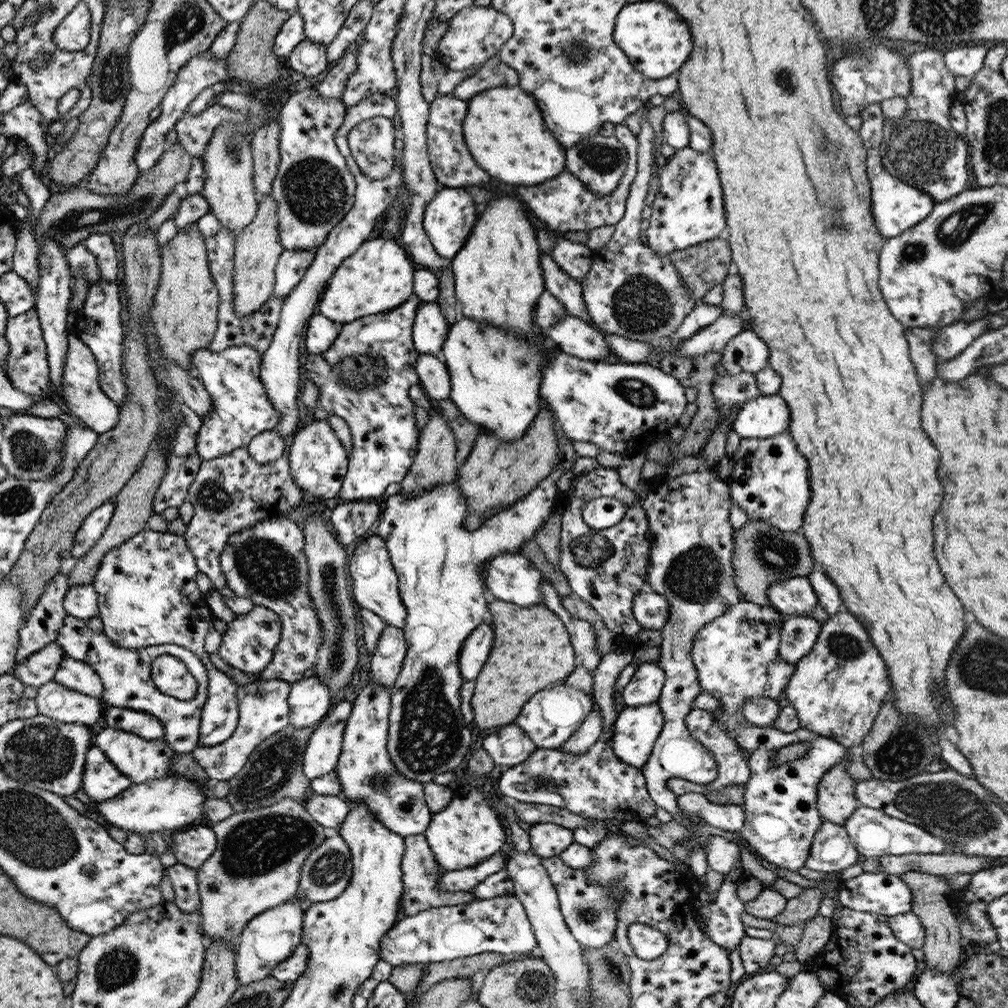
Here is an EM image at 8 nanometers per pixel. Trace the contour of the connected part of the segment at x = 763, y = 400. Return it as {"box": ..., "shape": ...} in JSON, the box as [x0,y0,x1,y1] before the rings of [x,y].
{"box":[731,395,790,439],"shape":[[[777,395],[758,396],[742,405],[731,429],[742,439],[766,439],[789,431],[790,413]]]}

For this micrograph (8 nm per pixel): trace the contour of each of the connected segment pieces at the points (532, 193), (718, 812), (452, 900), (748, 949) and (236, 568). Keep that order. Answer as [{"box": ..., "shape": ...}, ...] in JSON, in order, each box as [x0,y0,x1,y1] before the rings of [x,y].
[{"box":[516,124,639,235],"shape":[[[616,124],[615,137],[626,147],[629,157],[626,171],[612,194],[594,194],[580,182],[577,176],[570,171],[562,171],[544,184],[520,186],[516,190],[518,196],[522,198],[522,202],[526,202],[526,206],[536,218],[542,220],[549,229],[556,230],[562,235],[569,230],[588,233],[595,228],[615,225],[624,216],[628,195],[637,175],[637,150],[639,147],[637,136],[634,136],[634,133],[630,132],[630,129],[624,124]]]},{"box":[677,793,746,832],"shape":[[[686,793],[677,796],[679,810],[686,816],[699,816],[708,824],[739,832],[746,822],[742,805],[719,803],[714,798],[705,797],[703,793]]]},{"box":[400,834,476,916],"shape":[[[415,834],[405,837],[405,844],[406,850],[401,861],[404,893],[402,895],[400,909],[403,909],[406,916],[415,916],[416,914],[419,914],[424,910],[429,910],[430,908],[468,904],[467,902],[472,902],[476,899],[475,895],[470,891],[450,893],[438,888],[440,868],[438,863],[436,863],[436,858],[434,857],[434,854],[426,841],[426,837],[423,834]]]},{"box":[737,937,786,974],"shape":[[[750,937],[742,939],[737,947],[740,950],[745,972],[748,974],[760,973],[762,968],[770,964],[774,956],[774,948],[780,944],[786,945],[783,941],[772,938],[768,940]]]},{"box":[221,516,325,684],"shape":[[[278,516],[233,534],[221,552],[226,582],[236,596],[265,607],[281,621],[280,643],[270,664],[258,674],[261,680],[280,679],[292,684],[314,676],[315,665],[318,665],[318,649],[325,638],[317,606],[311,599],[309,564],[304,546],[304,530],[288,517]]]}]

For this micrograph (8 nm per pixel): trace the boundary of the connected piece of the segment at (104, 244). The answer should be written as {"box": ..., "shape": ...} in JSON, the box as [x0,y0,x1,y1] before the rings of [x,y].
{"box":[83,233,118,282],"shape":[[[94,233],[86,237],[83,243],[90,248],[97,258],[101,270],[101,280],[116,282],[118,270],[118,254],[114,240],[108,233]]]}

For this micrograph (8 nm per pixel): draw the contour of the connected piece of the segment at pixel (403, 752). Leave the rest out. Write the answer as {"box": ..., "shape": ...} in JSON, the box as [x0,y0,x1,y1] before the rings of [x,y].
{"box":[373,439,576,784],"shape":[[[563,439],[560,446],[561,451],[559,451],[559,457],[562,458],[561,461],[554,467],[554,470],[544,479],[541,480],[526,496],[526,498],[519,500],[514,503],[510,514],[495,517],[492,519],[485,519],[484,523],[482,523],[478,528],[472,531],[468,531],[464,527],[464,518],[466,518],[466,514],[468,515],[468,506],[466,504],[466,500],[464,500],[463,490],[461,489],[458,475],[457,479],[453,480],[451,483],[442,483],[441,485],[436,485],[427,491],[422,491],[416,498],[404,498],[403,494],[398,492],[395,496],[389,497],[386,496],[385,502],[386,506],[384,506],[384,511],[382,512],[382,516],[377,520],[376,525],[373,527],[373,533],[378,534],[382,537],[382,540],[386,541],[386,548],[390,553],[390,558],[392,564],[394,565],[398,586],[400,591],[400,596],[402,597],[402,602],[404,606],[407,608],[406,615],[406,624],[403,628],[405,632],[405,640],[407,645],[407,655],[405,656],[403,667],[401,668],[401,673],[397,678],[397,681],[394,683],[393,689],[391,690],[391,711],[389,714],[390,726],[388,729],[388,742],[387,749],[392,759],[392,762],[396,765],[396,768],[410,780],[417,780],[422,784],[426,784],[429,782],[433,782],[433,778],[440,773],[454,770],[456,767],[462,762],[465,754],[468,752],[468,748],[470,748],[470,742],[472,742],[472,737],[470,737],[470,730],[468,729],[467,722],[464,720],[462,711],[461,711],[461,696],[460,696],[460,687],[462,683],[464,683],[464,678],[461,677],[460,669],[459,669],[459,654],[460,650],[462,650],[462,646],[466,642],[467,638],[470,636],[470,633],[480,626],[480,624],[484,624],[486,622],[491,622],[491,612],[488,610],[488,605],[490,602],[490,595],[487,586],[485,585],[485,574],[483,574],[483,564],[491,559],[494,555],[500,553],[507,553],[510,551],[511,553],[519,553],[520,547],[528,540],[532,540],[535,537],[535,532],[543,526],[546,522],[546,519],[550,517],[555,510],[555,505],[557,503],[557,493],[559,492],[556,489],[556,481],[562,476],[563,472],[566,472],[571,464],[573,463],[572,458],[576,458],[575,450],[574,450],[574,442]]]}

